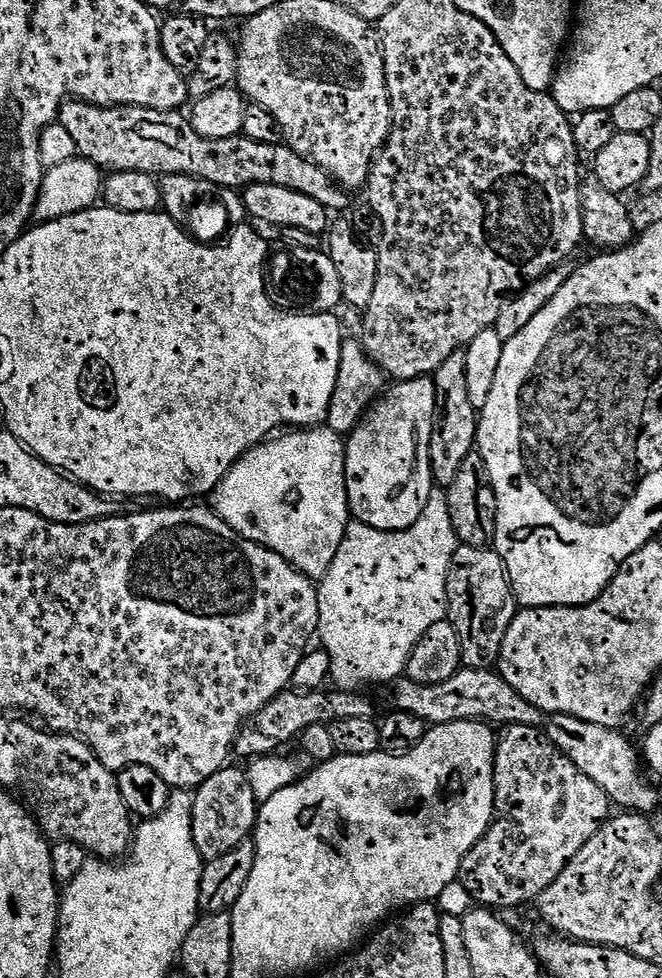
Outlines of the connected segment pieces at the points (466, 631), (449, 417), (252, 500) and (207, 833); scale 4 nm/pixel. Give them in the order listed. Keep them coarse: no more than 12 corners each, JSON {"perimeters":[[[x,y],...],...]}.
{"perimeters":[[[457,547],[447,619],[467,667],[499,661],[517,611],[492,548]],[[463,355],[435,369],[430,462],[454,482],[476,448],[478,410]],[[345,441],[257,444],[215,515],[324,579],[350,523]],[[243,771],[202,786],[194,839],[205,865],[256,830],[260,804]]]}

